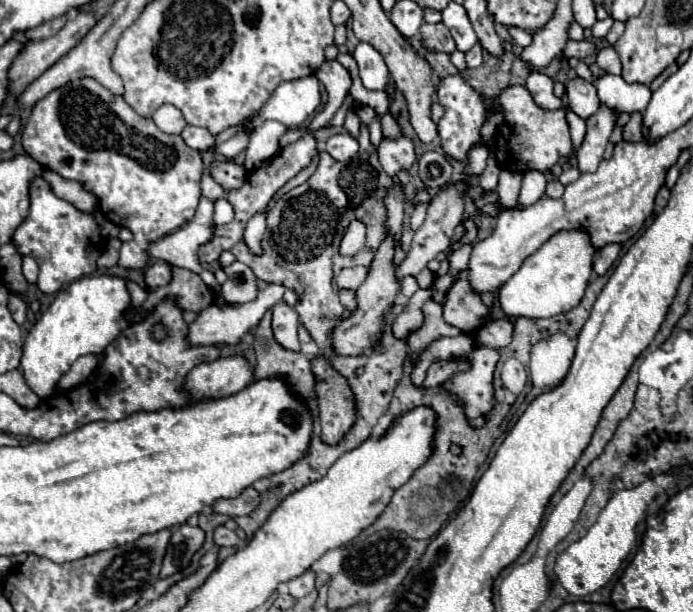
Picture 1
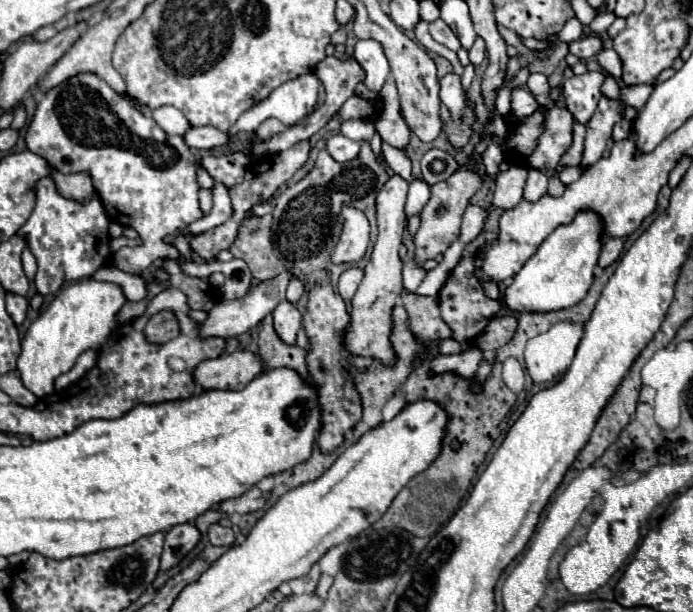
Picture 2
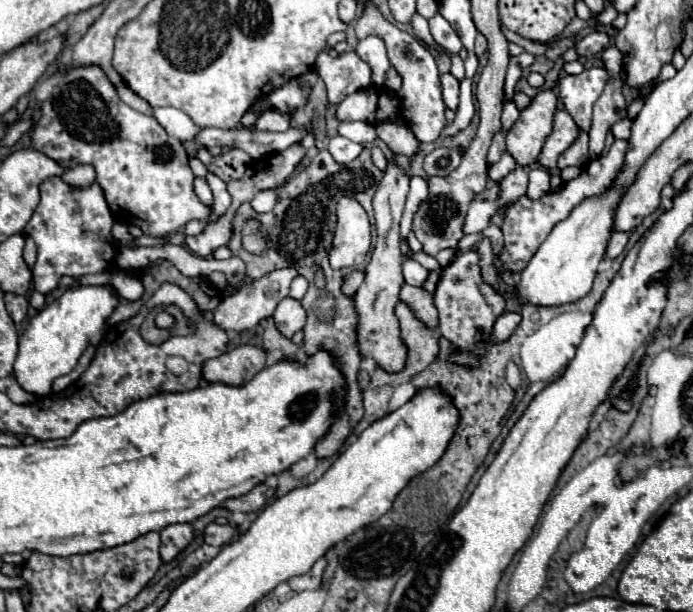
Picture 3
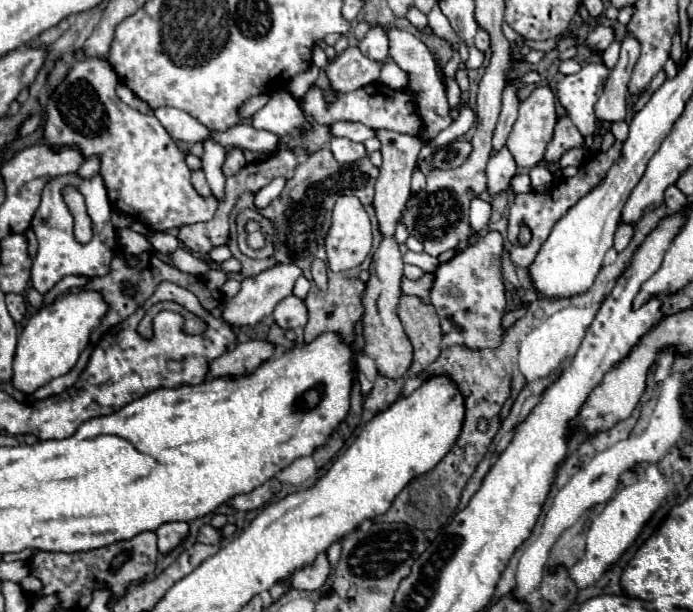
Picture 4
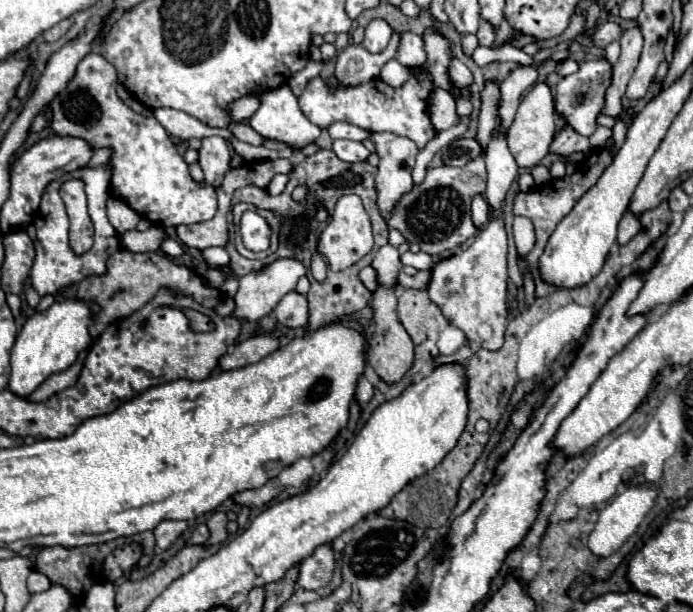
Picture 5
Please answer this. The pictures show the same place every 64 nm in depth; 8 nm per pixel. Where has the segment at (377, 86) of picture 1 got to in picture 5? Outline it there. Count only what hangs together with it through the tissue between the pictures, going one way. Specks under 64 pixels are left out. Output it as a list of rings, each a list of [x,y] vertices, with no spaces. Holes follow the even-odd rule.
[[[372,20],[366,26],[366,36],[364,36],[362,46],[370,50],[372,54],[380,54],[388,46],[390,36],[392,36],[392,28],[384,20]]]

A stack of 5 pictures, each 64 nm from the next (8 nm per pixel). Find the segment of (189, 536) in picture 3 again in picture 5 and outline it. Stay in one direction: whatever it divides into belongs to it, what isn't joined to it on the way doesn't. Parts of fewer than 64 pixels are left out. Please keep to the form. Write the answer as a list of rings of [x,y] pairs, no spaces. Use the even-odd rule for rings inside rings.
[[[164,520],[154,528],[154,536],[156,536],[156,546],[166,550],[170,548],[172,542],[176,542],[176,538],[186,530],[186,522],[182,520]]]

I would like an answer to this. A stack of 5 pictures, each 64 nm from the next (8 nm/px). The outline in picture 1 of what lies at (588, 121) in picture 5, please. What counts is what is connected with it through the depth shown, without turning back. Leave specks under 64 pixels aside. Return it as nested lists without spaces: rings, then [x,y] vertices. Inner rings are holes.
[[[582,78],[566,82],[566,94],[568,94],[568,106],[584,120],[590,118],[600,108],[596,88]]]

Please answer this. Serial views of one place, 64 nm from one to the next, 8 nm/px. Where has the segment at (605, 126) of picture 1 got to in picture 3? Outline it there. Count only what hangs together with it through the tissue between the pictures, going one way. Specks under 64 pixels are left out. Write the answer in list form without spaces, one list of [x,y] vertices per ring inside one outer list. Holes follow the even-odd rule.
[[[620,72],[618,76],[612,76],[608,80],[602,96],[594,104],[594,118],[592,118],[592,126],[588,130],[588,136],[590,136],[590,142],[588,142],[590,160],[594,160],[594,158],[598,158],[602,154],[604,140],[606,140],[606,134],[612,128],[612,124],[626,118],[626,100],[622,96],[624,78],[626,78],[624,72]]]

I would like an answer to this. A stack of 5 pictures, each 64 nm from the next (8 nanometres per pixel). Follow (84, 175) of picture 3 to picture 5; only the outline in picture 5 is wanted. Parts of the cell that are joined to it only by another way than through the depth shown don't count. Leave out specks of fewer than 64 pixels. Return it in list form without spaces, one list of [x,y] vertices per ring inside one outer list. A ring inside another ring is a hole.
[[[102,148],[102,150],[94,150],[94,154],[92,154],[92,158],[90,158],[90,162],[86,164],[88,168],[94,168],[94,166],[102,166],[102,164],[106,164],[108,160],[110,160],[110,150],[108,148]]]

